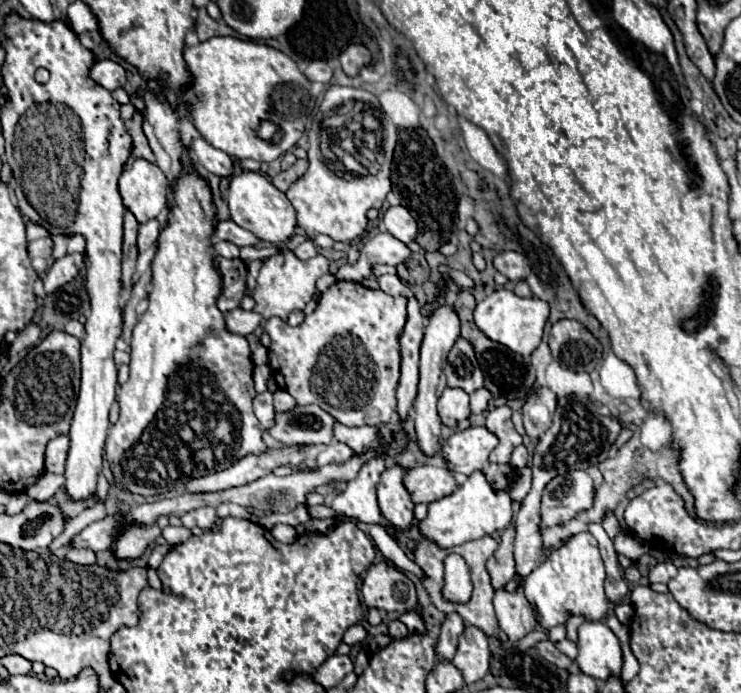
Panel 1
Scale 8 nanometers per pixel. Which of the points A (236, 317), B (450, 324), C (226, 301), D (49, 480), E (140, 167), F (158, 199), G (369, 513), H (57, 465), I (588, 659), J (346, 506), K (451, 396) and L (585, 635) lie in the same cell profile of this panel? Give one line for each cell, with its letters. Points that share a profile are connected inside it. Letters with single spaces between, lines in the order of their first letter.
A
B
C
D
E F
G J
H
I L
K

